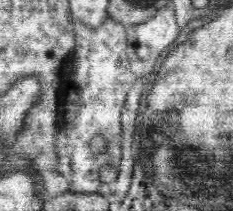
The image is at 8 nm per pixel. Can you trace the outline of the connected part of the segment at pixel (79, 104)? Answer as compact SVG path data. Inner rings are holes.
M108 17L102 25L95 28L88 28L80 20L71 19L74 32L74 47L64 61L64 68L61 77L62 85L60 89L60 121L58 121L59 134L56 134L54 148L58 152L57 172L63 175L66 183L69 184L69 191L72 193L96 193L100 185L100 169L104 165L116 167L118 169L122 159L122 113L123 107L129 92L131 91L136 77L130 67L127 56L127 33L125 25ZM102 135L106 140L106 151L104 153L94 153L90 149L90 141Z

